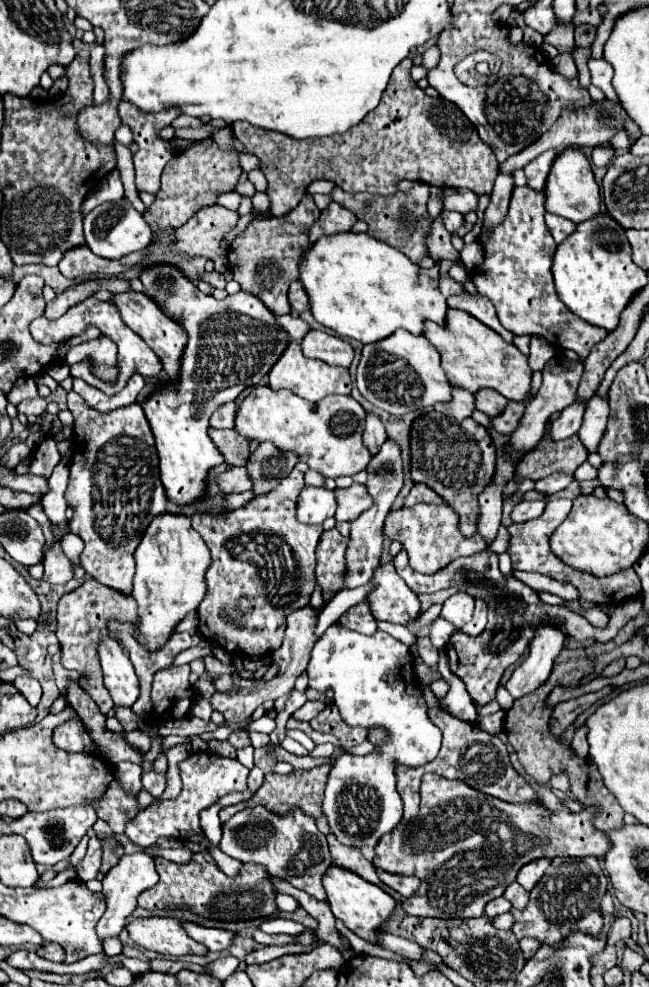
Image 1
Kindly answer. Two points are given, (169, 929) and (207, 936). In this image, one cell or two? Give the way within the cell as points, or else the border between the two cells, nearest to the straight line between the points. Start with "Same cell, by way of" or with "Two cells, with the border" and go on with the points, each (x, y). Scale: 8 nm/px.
Two cells, with the border (179, 922), (179, 924), (186, 930), (186, 933), (192, 939), (194, 939), (194, 941), (202, 943), (202, 945), (205, 945), (208, 950)

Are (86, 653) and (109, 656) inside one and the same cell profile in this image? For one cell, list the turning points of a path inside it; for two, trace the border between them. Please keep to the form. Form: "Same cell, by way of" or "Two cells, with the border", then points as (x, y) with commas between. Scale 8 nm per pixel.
Two cells, with the border (107, 634), (101, 634), (97, 652), (103, 673), (103, 682), (106, 689), (110, 692), (115, 706)

